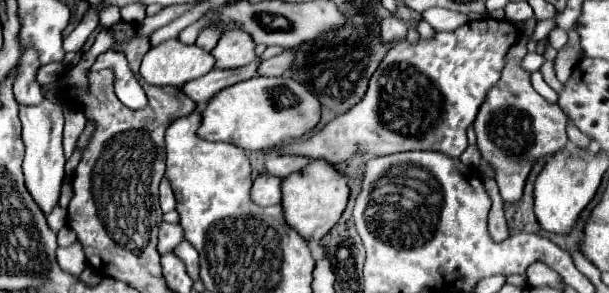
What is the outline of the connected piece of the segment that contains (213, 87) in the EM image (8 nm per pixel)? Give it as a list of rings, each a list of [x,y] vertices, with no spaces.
[[[256,58],[256,62],[242,66],[242,68],[228,68],[228,70],[214,68],[208,74],[204,74],[202,78],[196,78],[196,80],[184,84],[182,90],[188,92],[188,96],[194,98],[196,104],[206,104],[210,98],[214,98],[226,86],[254,78],[258,72],[258,66],[260,66],[260,58]]]

